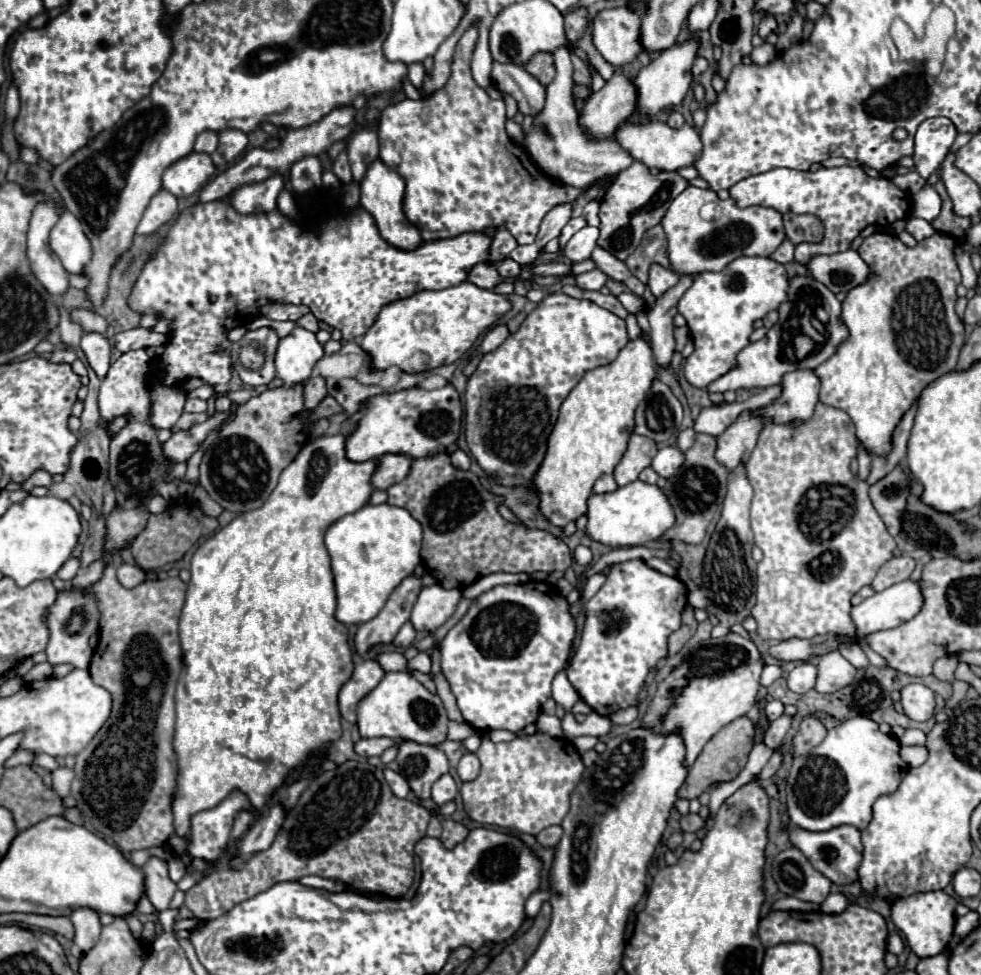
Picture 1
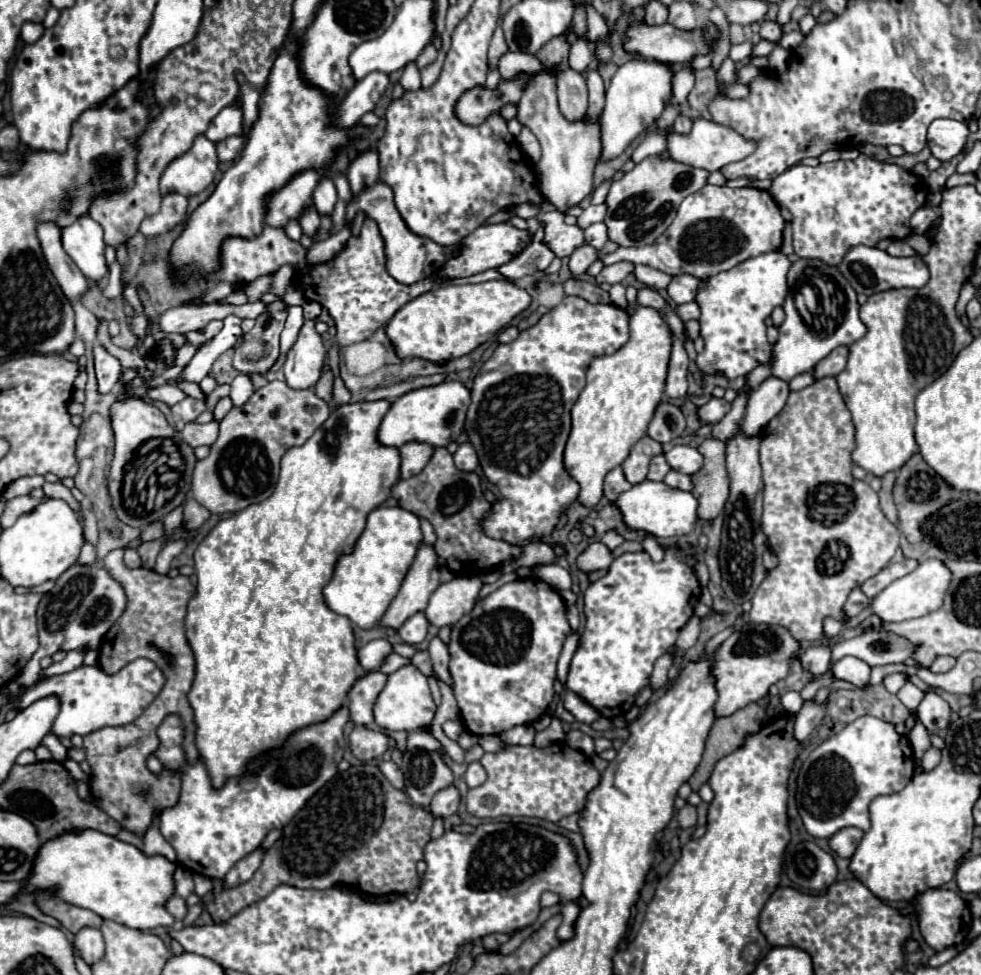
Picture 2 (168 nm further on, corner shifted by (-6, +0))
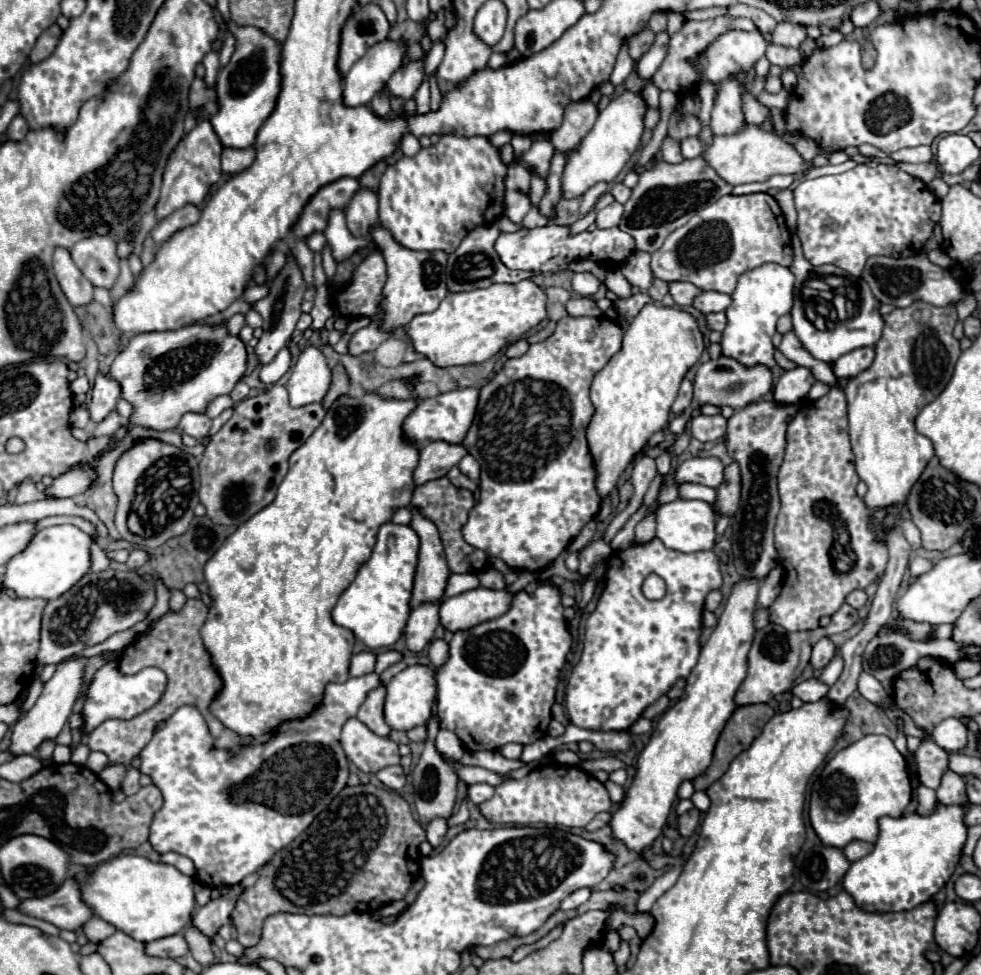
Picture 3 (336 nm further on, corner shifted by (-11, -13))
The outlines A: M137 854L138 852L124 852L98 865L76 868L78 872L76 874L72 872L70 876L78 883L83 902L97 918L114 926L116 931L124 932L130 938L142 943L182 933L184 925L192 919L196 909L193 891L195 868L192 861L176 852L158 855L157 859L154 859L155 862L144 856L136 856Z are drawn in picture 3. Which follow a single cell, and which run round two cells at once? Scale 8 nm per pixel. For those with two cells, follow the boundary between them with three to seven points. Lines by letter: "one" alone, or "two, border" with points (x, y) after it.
A: two, border (157, 859), (173, 865), (192, 877)

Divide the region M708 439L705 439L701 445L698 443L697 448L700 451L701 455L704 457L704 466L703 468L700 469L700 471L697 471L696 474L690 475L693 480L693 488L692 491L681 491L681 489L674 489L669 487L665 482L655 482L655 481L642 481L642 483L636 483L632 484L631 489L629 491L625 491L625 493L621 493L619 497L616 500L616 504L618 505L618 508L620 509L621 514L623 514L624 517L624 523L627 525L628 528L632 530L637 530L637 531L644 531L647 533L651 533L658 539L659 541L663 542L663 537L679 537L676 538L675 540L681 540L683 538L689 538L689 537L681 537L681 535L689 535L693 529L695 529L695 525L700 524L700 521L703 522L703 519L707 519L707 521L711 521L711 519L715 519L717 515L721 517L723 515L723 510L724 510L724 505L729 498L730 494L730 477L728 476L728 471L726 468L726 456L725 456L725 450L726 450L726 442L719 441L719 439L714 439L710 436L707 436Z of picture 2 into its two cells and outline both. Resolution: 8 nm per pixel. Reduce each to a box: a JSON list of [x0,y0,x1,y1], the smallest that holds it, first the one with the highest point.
[[690,436,730,521],[616,480,700,542]]

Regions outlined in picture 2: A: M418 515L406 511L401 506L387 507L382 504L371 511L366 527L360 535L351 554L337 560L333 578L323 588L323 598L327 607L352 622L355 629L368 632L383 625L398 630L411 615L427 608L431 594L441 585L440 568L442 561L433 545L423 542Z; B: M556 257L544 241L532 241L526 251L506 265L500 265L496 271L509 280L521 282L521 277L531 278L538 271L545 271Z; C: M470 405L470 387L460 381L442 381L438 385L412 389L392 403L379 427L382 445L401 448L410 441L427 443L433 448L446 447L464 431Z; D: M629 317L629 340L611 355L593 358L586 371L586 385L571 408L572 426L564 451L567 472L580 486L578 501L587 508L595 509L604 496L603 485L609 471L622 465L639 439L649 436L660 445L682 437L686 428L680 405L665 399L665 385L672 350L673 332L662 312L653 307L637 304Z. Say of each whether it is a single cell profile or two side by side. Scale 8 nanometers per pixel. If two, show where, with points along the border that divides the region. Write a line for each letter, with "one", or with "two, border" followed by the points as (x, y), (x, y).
A: two, border (423, 543), (418, 547), (414, 558), (406, 570), (402, 583), (382, 615), (380, 624)
B: one
C: one
D: two, border (664, 398), (656, 407), (648, 423), (646, 435)

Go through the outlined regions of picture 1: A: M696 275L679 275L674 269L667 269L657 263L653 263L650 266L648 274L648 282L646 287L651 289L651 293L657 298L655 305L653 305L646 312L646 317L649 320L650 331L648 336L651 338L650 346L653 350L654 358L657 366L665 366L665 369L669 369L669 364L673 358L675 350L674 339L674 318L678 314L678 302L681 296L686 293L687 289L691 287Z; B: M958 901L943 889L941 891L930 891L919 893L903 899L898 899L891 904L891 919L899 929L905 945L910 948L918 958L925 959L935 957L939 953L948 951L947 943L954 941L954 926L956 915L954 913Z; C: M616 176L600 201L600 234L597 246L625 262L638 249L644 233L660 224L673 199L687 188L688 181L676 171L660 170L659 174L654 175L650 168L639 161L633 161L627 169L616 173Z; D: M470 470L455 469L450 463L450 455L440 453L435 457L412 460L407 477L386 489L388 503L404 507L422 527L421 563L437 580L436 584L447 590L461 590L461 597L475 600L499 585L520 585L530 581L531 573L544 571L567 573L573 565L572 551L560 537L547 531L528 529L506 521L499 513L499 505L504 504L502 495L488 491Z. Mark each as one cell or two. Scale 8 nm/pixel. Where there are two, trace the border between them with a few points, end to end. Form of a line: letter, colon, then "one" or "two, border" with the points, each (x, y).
A: two, border (680, 275), (674, 285), (656, 297)
B: one
C: one
D: two, border (529, 574), (527, 572), (491, 572), (479, 576), (462, 590)

